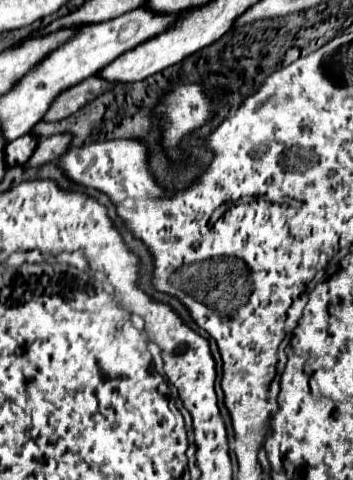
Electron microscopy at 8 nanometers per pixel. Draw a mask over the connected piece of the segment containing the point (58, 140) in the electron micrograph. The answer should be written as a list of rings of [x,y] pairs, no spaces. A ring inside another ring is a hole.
[[[56,134],[50,136],[42,142],[38,142],[34,154],[30,156],[30,160],[24,164],[24,168],[32,168],[32,166],[42,166],[46,162],[52,162],[56,158],[60,158],[68,148],[70,148],[72,136],[70,134]]]

